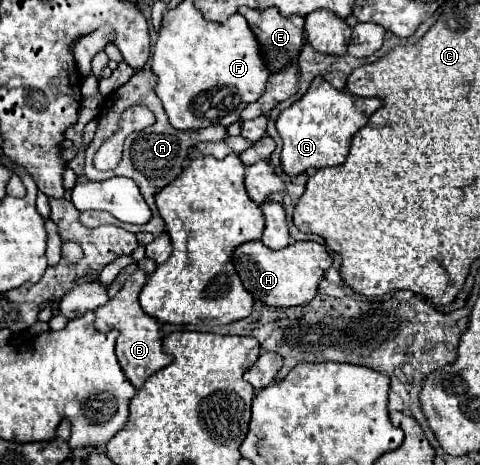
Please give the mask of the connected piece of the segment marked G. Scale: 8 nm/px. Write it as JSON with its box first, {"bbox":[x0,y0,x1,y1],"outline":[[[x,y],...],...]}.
{"bbox":[277,77,381,175],"outline":[[[315,77],[305,95],[277,117],[277,131],[283,139],[281,167],[287,175],[299,175],[307,169],[335,167],[347,159],[353,135],[381,107],[379,99],[363,99],[337,91],[323,77]]]}

